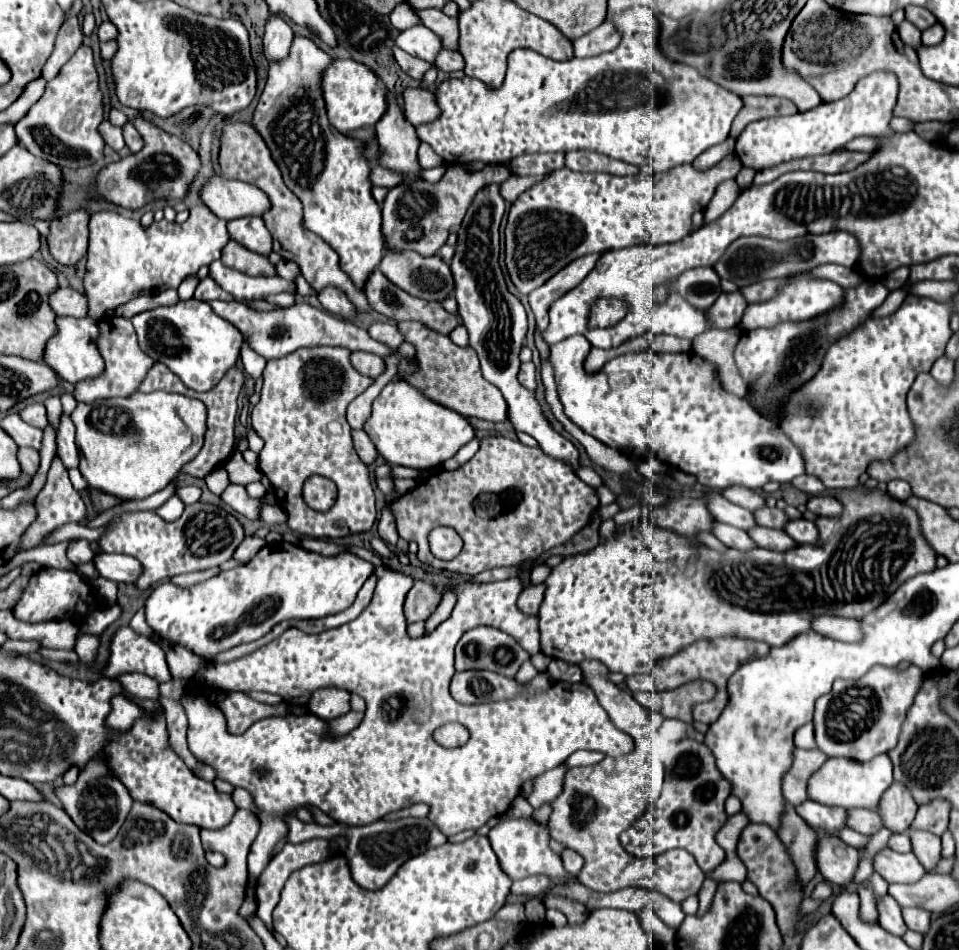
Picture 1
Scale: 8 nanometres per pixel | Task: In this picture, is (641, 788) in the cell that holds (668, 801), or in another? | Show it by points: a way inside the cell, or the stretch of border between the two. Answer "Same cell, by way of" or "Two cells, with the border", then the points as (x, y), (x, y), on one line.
Two cells, with the border (639, 818), (652, 803), (659, 799), (661, 792), (663, 792), (665, 769)

